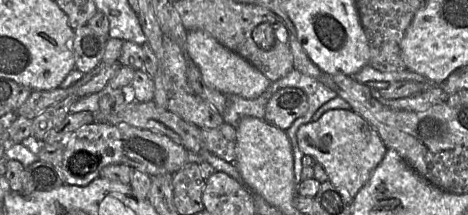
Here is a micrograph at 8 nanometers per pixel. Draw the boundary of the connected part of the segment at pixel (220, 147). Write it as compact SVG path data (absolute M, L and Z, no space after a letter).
M223 123L212 129L201 129L205 149L218 158L233 163L236 158L236 128Z

